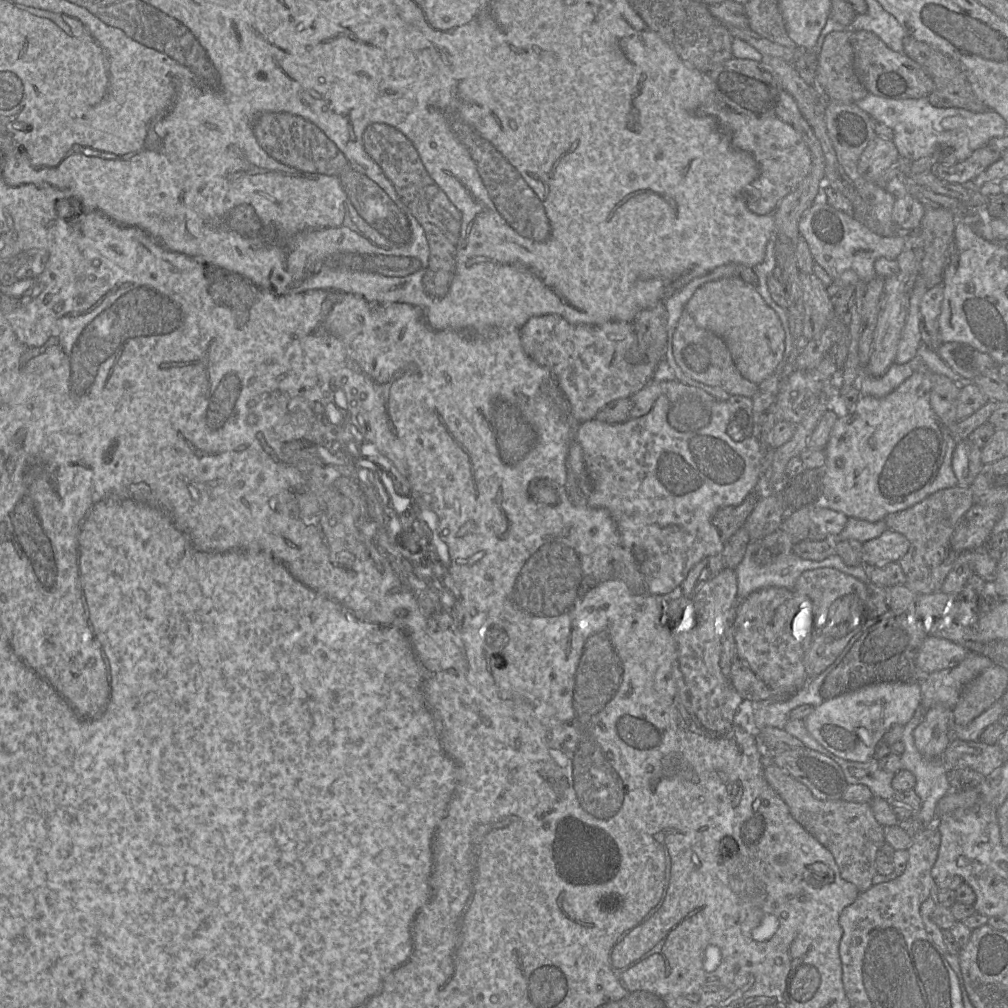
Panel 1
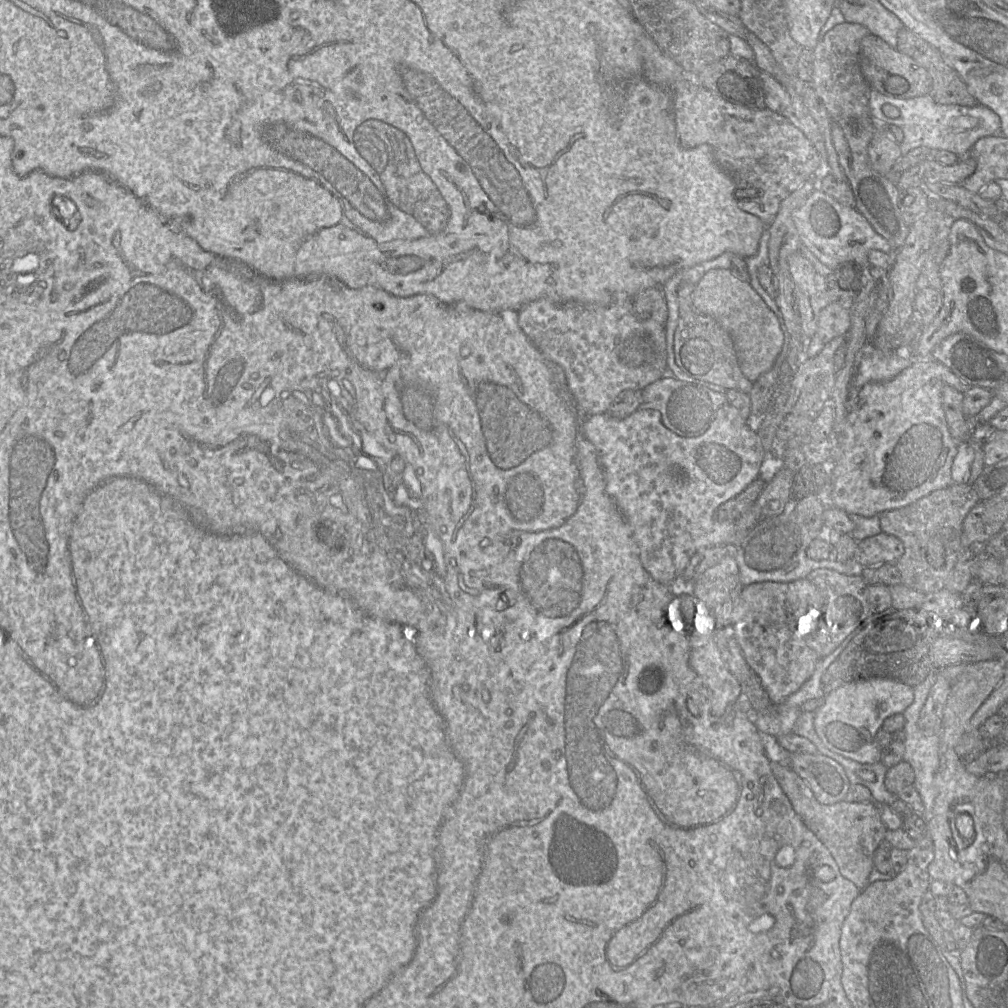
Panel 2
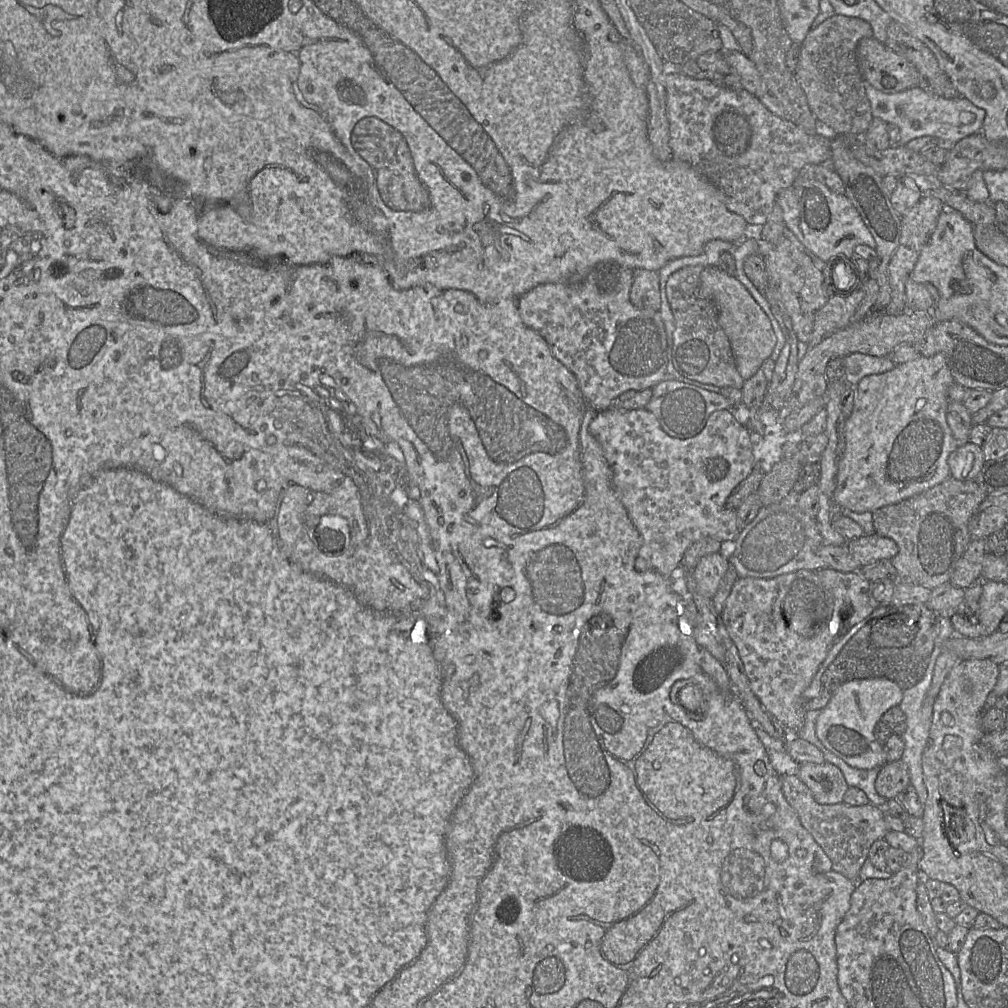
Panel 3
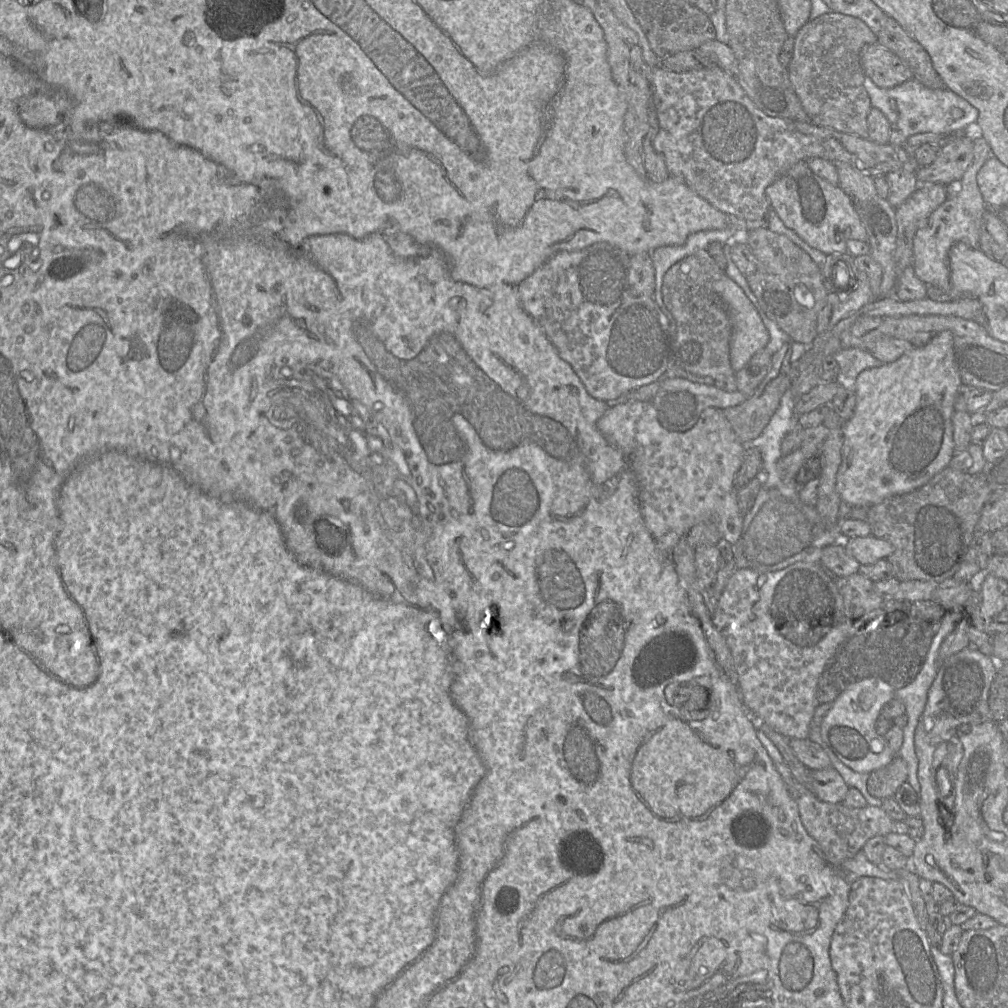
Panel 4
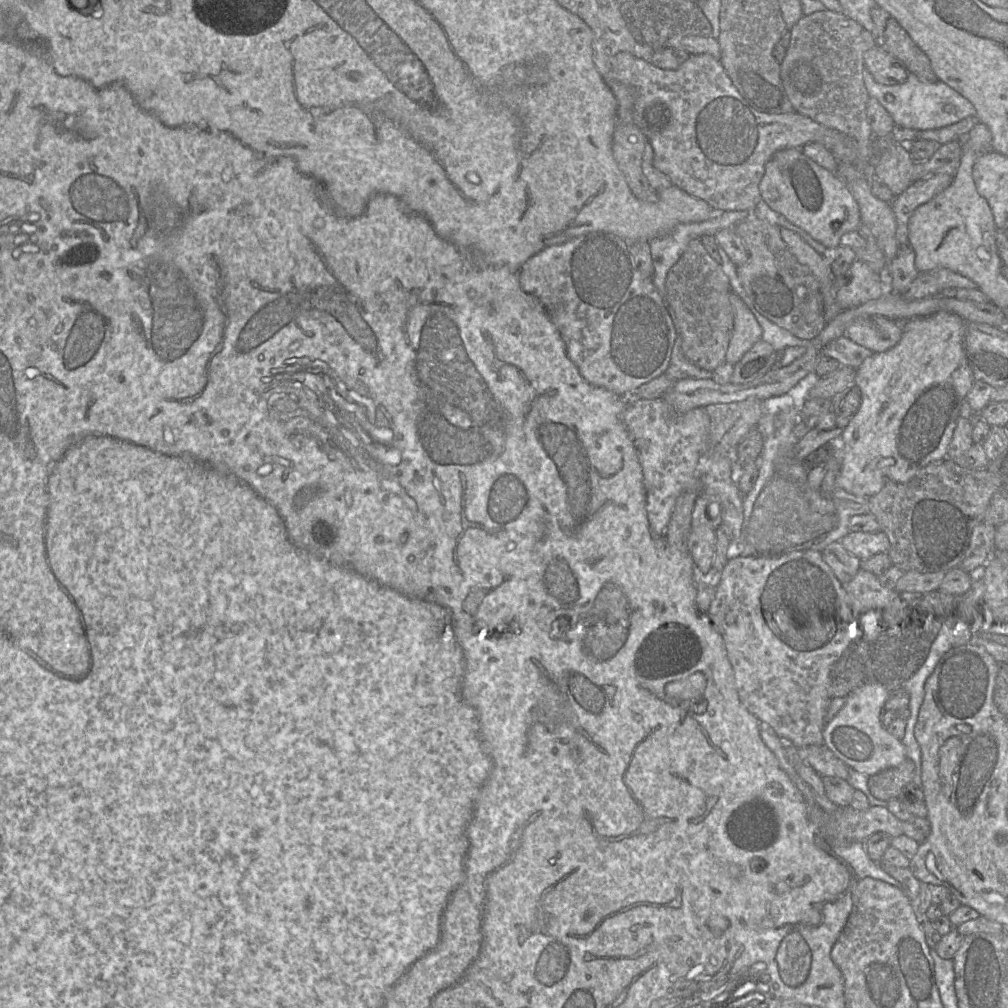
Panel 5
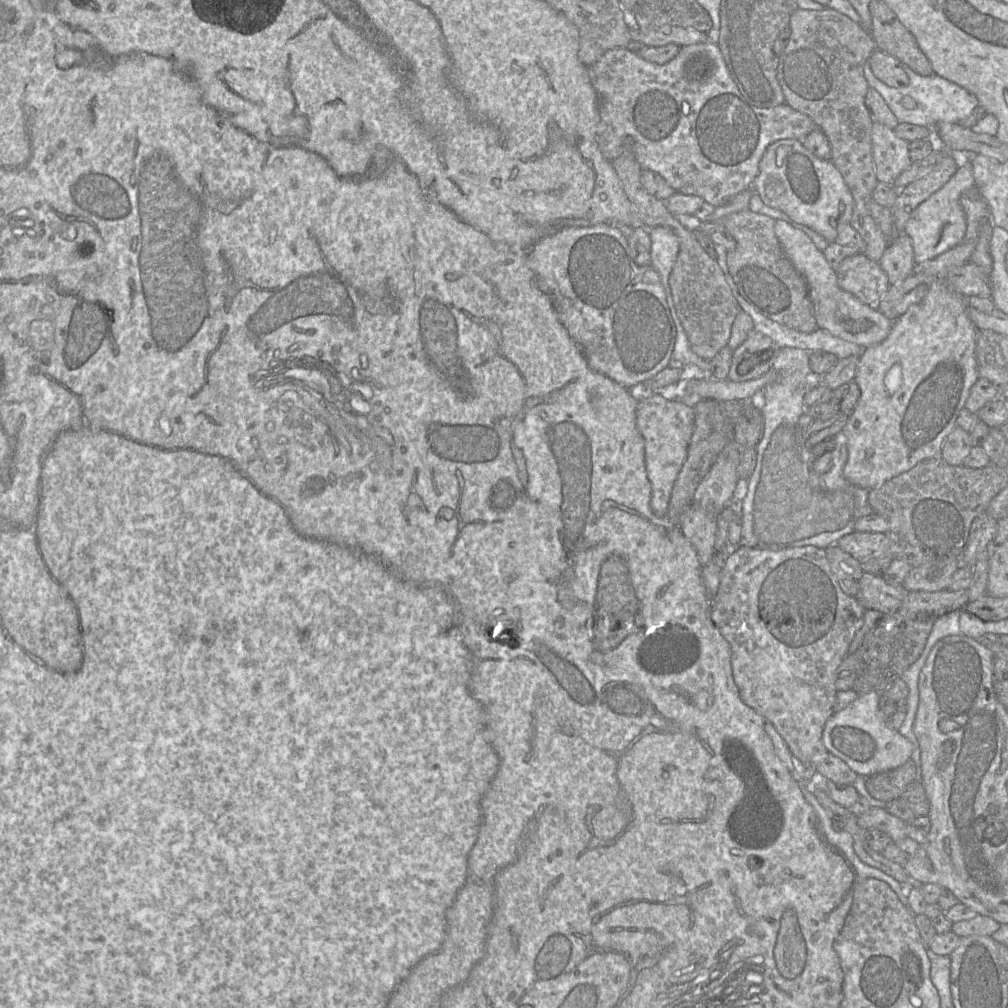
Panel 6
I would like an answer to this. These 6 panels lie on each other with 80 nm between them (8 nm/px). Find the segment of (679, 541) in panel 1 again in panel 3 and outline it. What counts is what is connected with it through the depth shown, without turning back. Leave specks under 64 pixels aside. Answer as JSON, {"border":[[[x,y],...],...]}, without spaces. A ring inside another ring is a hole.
{"border":[[[609,408],[596,412],[589,424],[589,431],[602,446],[605,457],[613,472],[613,487],[640,535],[641,547],[635,561],[637,570],[654,570],[664,577],[671,577],[680,569],[680,562],[683,559],[684,553],[692,543],[706,537],[716,539],[719,542],[736,539],[739,533],[736,510],[726,508],[725,502],[734,488],[751,473],[754,467],[754,456],[752,453],[750,432],[736,419],[733,409],[715,410],[710,414],[706,423],[689,423],[683,425],[679,421],[675,421],[671,422],[671,425],[662,425],[655,415],[647,408],[631,410]]]}

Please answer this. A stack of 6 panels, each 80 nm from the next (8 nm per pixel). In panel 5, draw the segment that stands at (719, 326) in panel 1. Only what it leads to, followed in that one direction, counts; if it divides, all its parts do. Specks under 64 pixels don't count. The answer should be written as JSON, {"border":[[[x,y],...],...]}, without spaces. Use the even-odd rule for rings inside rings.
{"border":[[[732,290],[730,303],[734,312],[734,324],[726,361],[734,365],[757,341],[762,339],[762,328],[751,310]]]}

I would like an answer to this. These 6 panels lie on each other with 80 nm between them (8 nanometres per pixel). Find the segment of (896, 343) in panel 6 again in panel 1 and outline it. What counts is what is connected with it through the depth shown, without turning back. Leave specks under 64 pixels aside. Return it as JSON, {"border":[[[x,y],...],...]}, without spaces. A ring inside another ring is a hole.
{"border":[[[915,371],[884,397],[861,396],[855,406],[834,423],[825,447],[822,481],[824,506],[848,518],[877,522],[892,513],[914,506],[931,494],[958,485],[952,468],[957,441],[930,404],[931,380]]]}

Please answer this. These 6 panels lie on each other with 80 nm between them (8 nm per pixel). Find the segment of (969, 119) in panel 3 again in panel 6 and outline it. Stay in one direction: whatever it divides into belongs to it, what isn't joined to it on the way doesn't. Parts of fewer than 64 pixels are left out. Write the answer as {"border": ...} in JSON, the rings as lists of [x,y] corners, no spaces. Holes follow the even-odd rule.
{"border":[[[868,60],[864,64],[864,76],[869,87],[875,89],[885,100],[887,106],[894,114],[898,123],[908,123],[934,129],[939,123],[958,123],[968,117],[978,106],[977,98],[963,87],[945,79],[937,74],[921,76],[915,73],[908,65],[901,62],[906,72],[909,84],[904,87],[890,87],[877,79],[873,74]],[[910,96],[915,101],[915,107],[906,109],[902,105],[902,99]]]}

